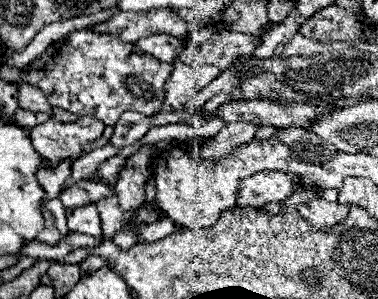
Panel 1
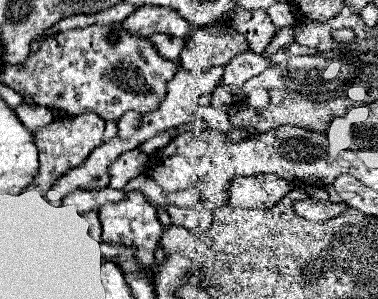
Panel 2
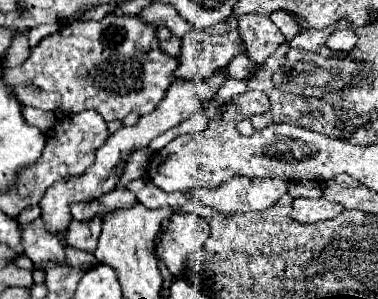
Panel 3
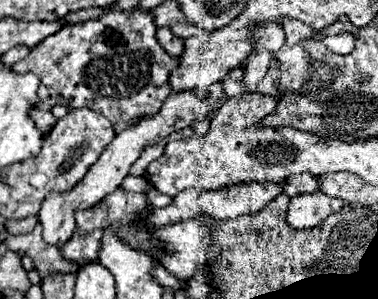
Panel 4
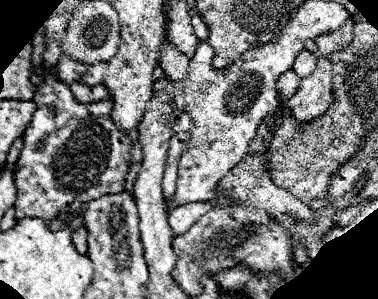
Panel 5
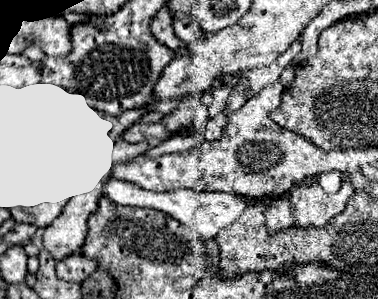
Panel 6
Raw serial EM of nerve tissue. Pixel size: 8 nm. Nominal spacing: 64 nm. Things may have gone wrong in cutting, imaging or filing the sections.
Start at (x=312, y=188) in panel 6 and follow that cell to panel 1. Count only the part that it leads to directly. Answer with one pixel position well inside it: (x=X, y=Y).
(x=322, y=215)

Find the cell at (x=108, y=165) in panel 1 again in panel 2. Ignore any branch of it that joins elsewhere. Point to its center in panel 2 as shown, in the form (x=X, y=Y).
(x=133, y=164)

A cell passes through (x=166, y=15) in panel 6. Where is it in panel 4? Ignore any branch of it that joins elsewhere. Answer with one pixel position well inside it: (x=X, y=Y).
(x=173, y=45)

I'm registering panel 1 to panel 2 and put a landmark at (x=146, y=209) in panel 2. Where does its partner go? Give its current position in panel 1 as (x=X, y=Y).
(x=146, y=210)

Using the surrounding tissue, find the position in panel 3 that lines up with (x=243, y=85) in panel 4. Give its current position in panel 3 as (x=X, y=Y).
(x=241, y=83)

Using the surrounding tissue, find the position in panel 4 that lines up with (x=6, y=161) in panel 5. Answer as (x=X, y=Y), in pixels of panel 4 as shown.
(x=64, y=15)

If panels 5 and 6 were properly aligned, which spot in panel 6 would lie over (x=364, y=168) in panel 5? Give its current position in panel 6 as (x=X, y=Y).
(x=287, y=294)

